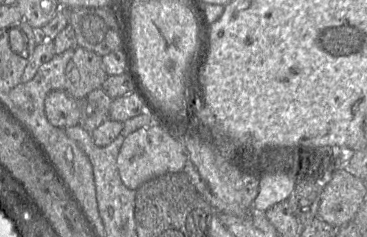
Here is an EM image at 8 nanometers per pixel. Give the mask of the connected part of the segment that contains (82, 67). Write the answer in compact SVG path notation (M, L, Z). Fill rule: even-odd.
M76 46L65 69L64 91L77 100L83 100L90 92L101 88L106 77L102 57Z

